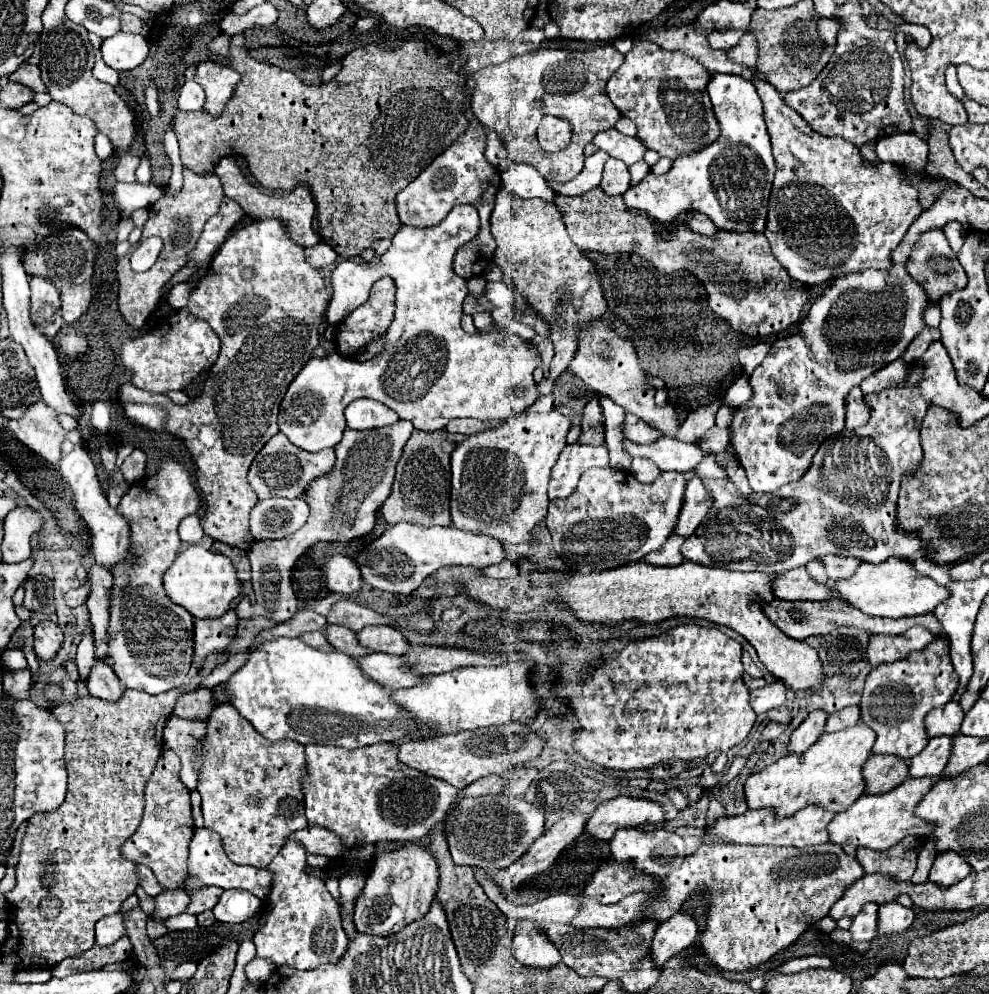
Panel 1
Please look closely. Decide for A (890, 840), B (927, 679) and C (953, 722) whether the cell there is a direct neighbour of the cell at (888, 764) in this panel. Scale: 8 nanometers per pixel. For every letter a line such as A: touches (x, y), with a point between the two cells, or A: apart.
A: touches (887, 791)
B: touches (889, 754)
C: apart

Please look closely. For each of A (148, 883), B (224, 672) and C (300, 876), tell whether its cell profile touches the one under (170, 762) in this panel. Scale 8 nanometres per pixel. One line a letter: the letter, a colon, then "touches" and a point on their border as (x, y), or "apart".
A: touches (154, 875)
B: apart
C: apart

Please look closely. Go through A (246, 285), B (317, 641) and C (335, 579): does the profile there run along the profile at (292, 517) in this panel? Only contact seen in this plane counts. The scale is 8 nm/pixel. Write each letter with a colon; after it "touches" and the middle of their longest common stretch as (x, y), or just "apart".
A: touches (249, 523)
B: apart
C: apart

